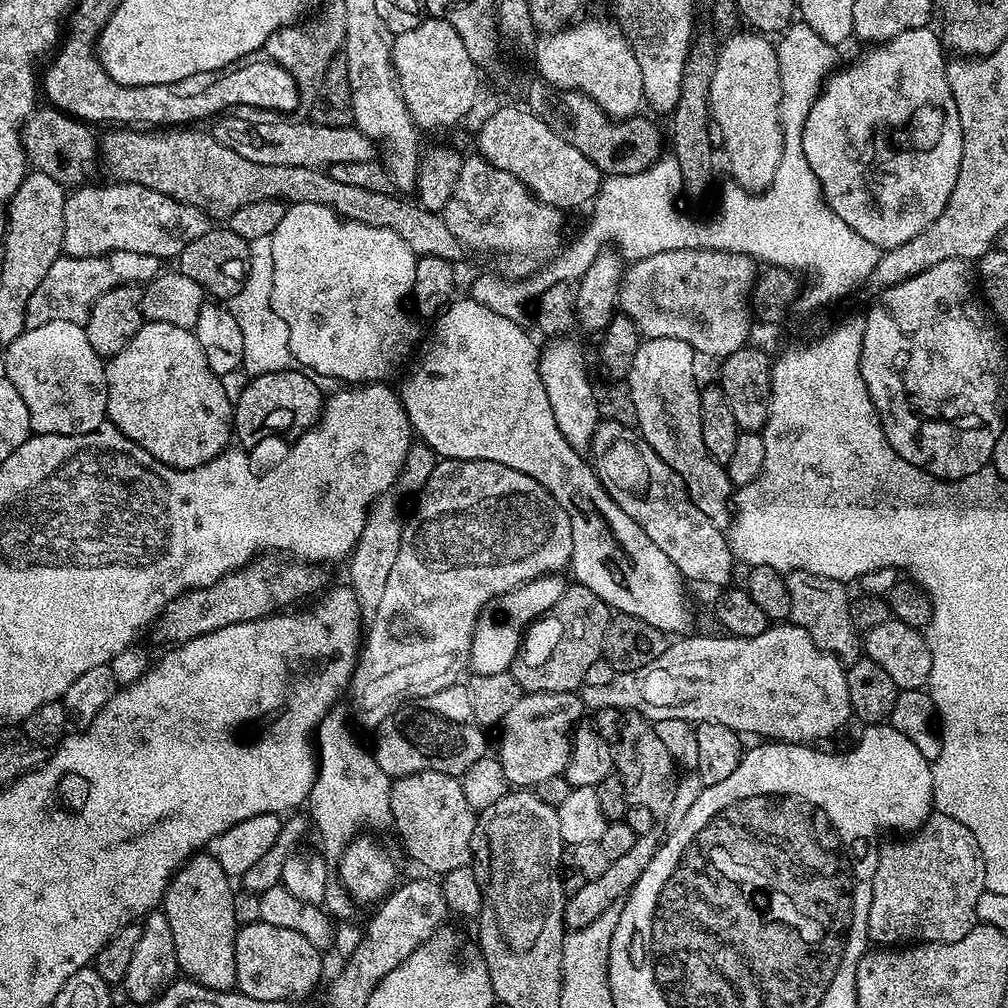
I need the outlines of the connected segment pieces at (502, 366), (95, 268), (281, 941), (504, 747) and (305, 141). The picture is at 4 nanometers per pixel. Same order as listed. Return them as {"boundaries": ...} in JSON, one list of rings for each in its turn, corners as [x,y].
{"boundaries":[[[[471,298],[452,300],[435,317],[434,323],[436,325],[432,328],[432,341],[429,342],[428,349],[425,350],[424,357],[420,360],[420,365],[413,370],[412,376],[405,378],[404,385],[398,388],[400,404],[404,407],[404,413],[408,415],[408,423],[412,425],[413,433],[421,441],[424,441],[436,453],[437,457],[446,460],[498,462],[502,466],[510,466],[510,470],[518,470],[537,480],[559,502],[562,510],[566,510],[566,518],[570,518],[570,534],[572,535],[570,571],[572,570],[573,574],[576,575],[573,576],[575,583],[594,590],[594,594],[598,594],[598,598],[602,598],[602,602],[606,602],[609,609],[615,610],[619,615],[642,618],[642,622],[650,622],[650,626],[662,630],[665,634],[687,633],[691,629],[688,627],[692,624],[692,608],[688,605],[687,594],[684,593],[685,577],[681,576],[678,566],[674,566],[674,562],[670,562],[670,558],[666,558],[666,554],[662,554],[662,550],[658,550],[658,546],[654,546],[654,542],[650,542],[650,538],[646,538],[646,530],[642,530],[642,526],[638,526],[638,522],[634,522],[634,518],[630,518],[630,514],[626,514],[626,510],[622,510],[622,506],[618,506],[618,502],[614,502],[614,498],[610,498],[610,494],[602,486],[602,482],[592,469],[591,463],[585,457],[584,460],[580,457],[583,456],[581,449],[570,446],[570,442],[566,442],[562,430],[558,430],[558,422],[554,422],[554,410],[550,410],[550,402],[546,398],[546,387],[543,386],[540,377],[541,349],[536,348],[531,334],[522,325],[515,324],[516,322],[513,317],[498,314],[487,308],[485,304],[480,304]]],[[[110,252],[106,256],[66,256],[61,254],[46,273],[46,278],[38,285],[38,290],[26,305],[25,326],[34,328],[45,326],[51,320],[62,319],[83,325],[92,312],[94,302],[110,290],[123,284],[144,286],[162,272],[161,257],[133,252]]],[[[262,919],[254,924],[237,927],[234,942],[236,988],[242,995],[262,1002],[299,1002],[315,990],[324,972],[320,956],[321,949],[302,938],[298,930],[286,930],[286,926],[270,926]]],[[[530,692],[521,695],[520,700],[514,702],[514,710],[506,714],[502,725],[504,733],[500,736],[498,759],[509,785],[520,790],[532,790],[538,782],[546,782],[546,778],[561,775],[570,754],[572,729],[576,727],[585,712],[584,703],[576,692]]],[[[237,106],[215,117],[210,134],[222,146],[232,148],[234,154],[250,158],[250,162],[262,162],[270,166],[306,166],[328,170],[334,163],[366,162],[378,156],[378,144],[372,137],[362,134],[355,126],[331,128],[300,120],[291,115],[272,112],[270,108]]]]}

